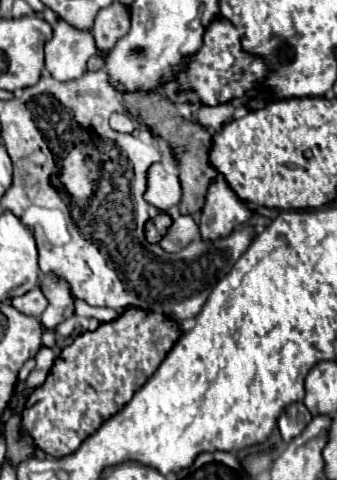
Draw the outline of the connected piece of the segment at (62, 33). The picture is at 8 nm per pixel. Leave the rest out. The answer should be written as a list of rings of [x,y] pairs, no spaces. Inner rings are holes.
[[[58,21],[54,37],[46,43],[46,71],[58,81],[72,81],[82,77],[86,61],[96,53],[94,37],[90,31],[80,31]]]

